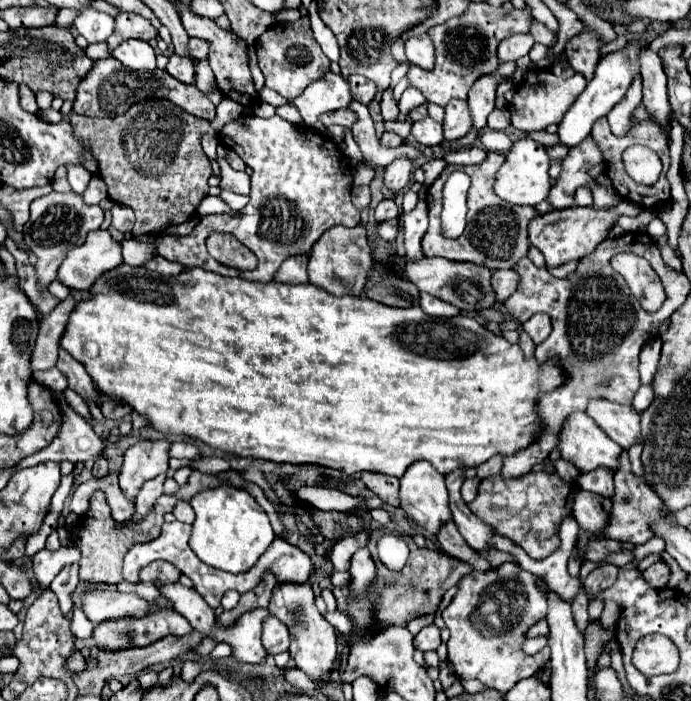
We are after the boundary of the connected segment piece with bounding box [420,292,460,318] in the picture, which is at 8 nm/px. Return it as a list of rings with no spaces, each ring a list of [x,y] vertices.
[[[420,292],[420,306],[430,316],[458,316],[460,310],[452,304],[446,304],[444,300],[438,300],[436,296],[430,296],[426,292]]]

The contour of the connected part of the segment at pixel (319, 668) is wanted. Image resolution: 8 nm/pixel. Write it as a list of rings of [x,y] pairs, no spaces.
[[[310,582],[306,584],[276,584],[270,604],[270,614],[274,614],[280,622],[284,622],[290,630],[290,656],[296,664],[296,668],[304,670],[312,678],[320,680],[322,676],[328,676],[336,658],[336,630],[322,618],[314,604],[314,592]]]

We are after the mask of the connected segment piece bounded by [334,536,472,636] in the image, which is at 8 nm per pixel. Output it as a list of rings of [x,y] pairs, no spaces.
[[[404,536],[404,540],[410,546],[410,558],[402,570],[392,572],[378,560],[378,554],[372,556],[376,564],[376,580],[374,580],[374,596],[370,596],[370,600],[354,600],[354,596],[350,596],[350,586],[334,588],[338,610],[348,614],[356,636],[368,636],[370,632],[376,632],[378,628],[388,628],[390,624],[406,626],[414,618],[434,614],[438,610],[444,592],[456,586],[462,576],[472,572],[468,564],[448,554],[428,548],[418,548],[410,536]]]

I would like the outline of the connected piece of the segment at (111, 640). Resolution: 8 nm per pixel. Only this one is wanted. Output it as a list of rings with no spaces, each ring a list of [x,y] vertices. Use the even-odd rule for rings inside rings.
[[[166,608],[166,610],[156,610],[144,618],[126,618],[126,620],[112,620],[112,622],[102,622],[94,628],[94,636],[90,640],[76,640],[76,648],[82,650],[84,646],[92,648],[108,648],[108,650],[122,650],[122,648],[132,648],[132,646],[146,646],[152,644],[160,638],[166,636],[188,636],[192,632],[192,626],[184,620],[184,616],[180,616],[176,610]]]

